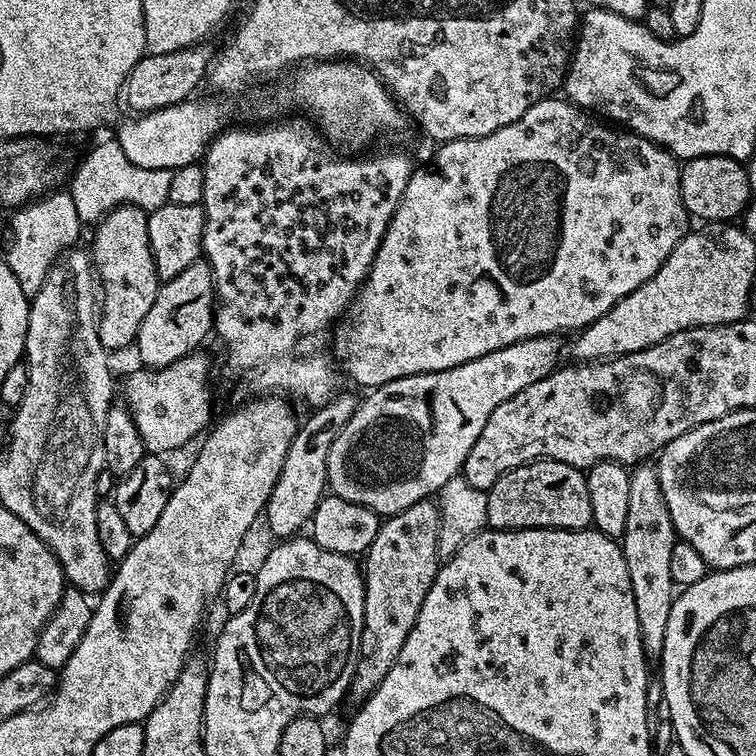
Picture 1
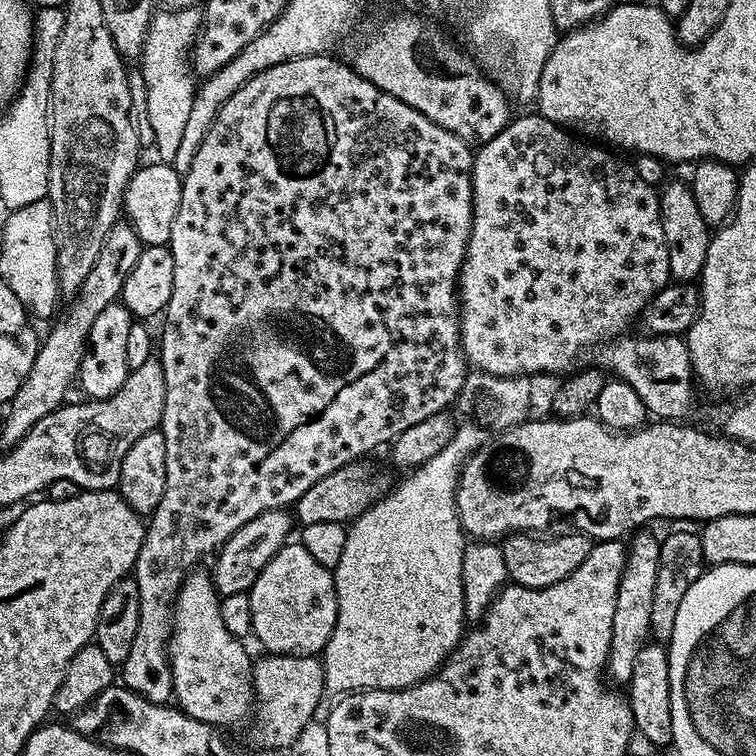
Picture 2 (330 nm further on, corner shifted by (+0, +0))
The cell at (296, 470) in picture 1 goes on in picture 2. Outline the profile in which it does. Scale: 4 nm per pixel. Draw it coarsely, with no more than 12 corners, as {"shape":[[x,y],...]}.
{"shape":[[287,509],[264,511],[221,545],[210,570],[221,597],[250,592],[289,541]]}

